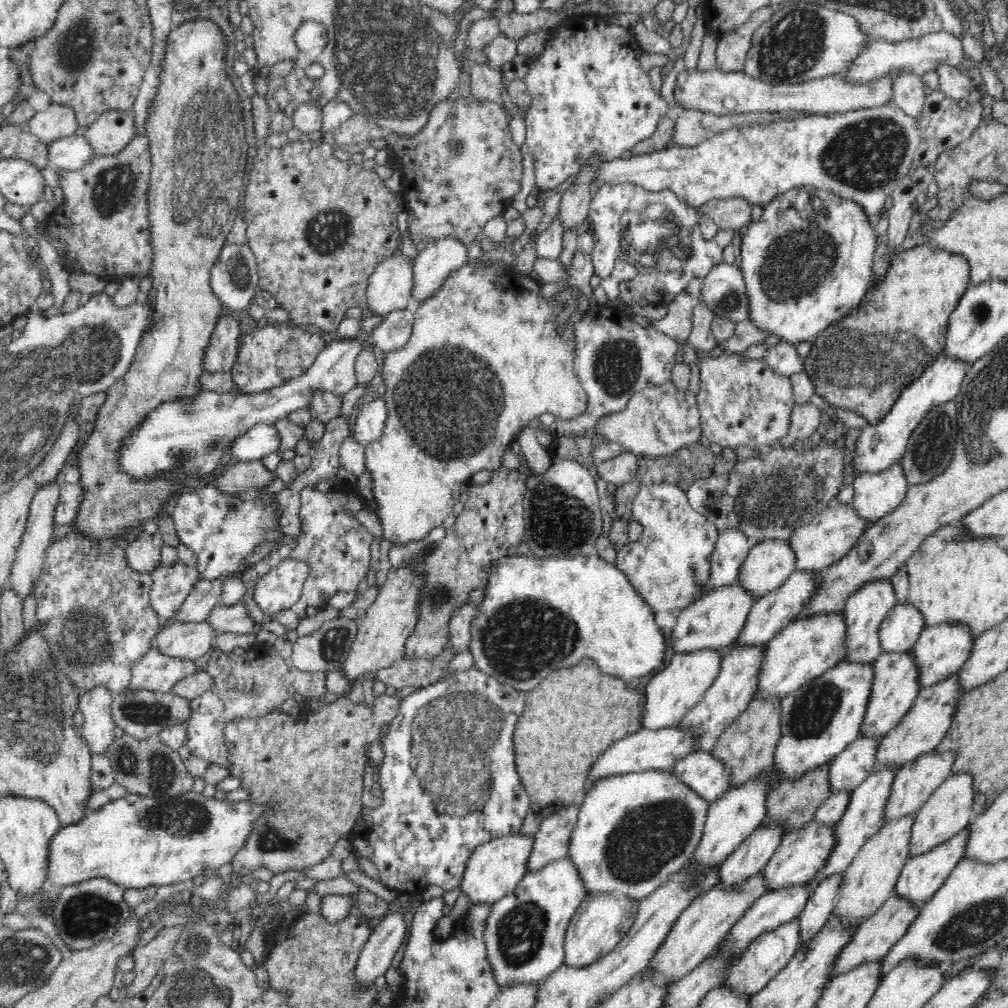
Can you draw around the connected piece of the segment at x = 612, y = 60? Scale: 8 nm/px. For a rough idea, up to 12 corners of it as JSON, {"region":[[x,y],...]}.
{"region":[[579,19],[524,78],[547,193],[669,106],[633,33]]}

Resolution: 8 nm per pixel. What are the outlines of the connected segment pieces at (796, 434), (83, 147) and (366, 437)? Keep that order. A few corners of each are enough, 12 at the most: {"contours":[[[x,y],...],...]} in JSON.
{"contours":[[[810,401],[792,407],[788,432],[774,446],[792,448],[820,423]],[[84,136],[55,139],[47,160],[56,169],[78,170],[97,154]],[[382,396],[364,403],[352,427],[366,447],[382,436],[387,417]]]}

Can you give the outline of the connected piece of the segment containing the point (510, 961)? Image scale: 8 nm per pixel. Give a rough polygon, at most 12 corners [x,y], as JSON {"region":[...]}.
{"region":[[567,856],[493,902],[483,937],[496,984],[564,965],[587,895]]}

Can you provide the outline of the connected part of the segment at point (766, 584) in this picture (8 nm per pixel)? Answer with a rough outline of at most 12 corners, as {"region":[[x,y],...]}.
{"region":[[788,541],[753,544],[736,585],[762,598],[794,573]]}

